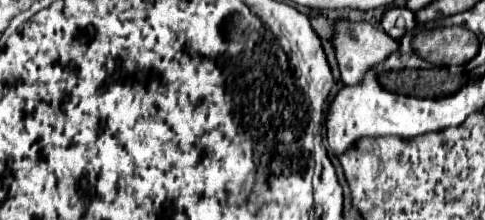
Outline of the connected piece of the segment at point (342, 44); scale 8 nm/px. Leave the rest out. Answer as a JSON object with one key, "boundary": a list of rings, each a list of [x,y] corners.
{"boundary":[[[338,21],[334,33],[334,45],[336,45],[336,57],[338,57],[342,81],[346,85],[358,85],[364,79],[366,71],[386,61],[390,55],[398,53],[400,49],[400,43],[388,37],[382,29],[376,29],[370,23],[348,23],[348,21]]]}

